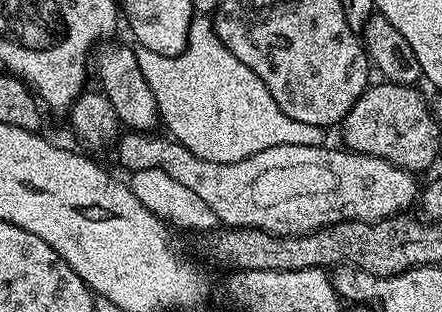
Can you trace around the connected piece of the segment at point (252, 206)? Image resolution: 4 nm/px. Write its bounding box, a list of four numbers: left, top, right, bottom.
[114,131,418,236]

